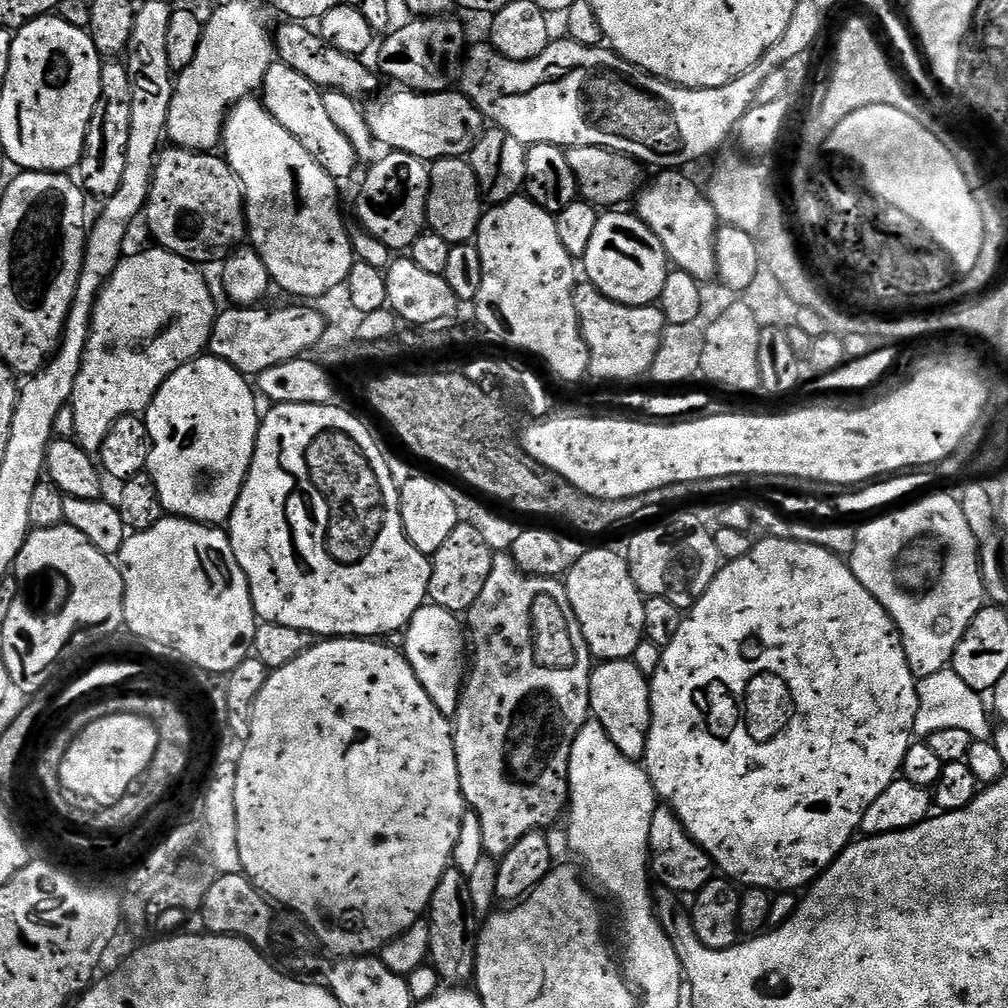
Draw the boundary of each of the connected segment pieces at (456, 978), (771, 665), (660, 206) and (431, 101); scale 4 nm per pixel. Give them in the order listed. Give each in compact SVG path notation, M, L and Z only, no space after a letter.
M449 866L439 879L426 914L430 926L429 963L448 986L469 983L476 971L476 946L480 924L470 897L467 875Z
M757 539L753 543L750 554L746 554L746 558L729 560L721 567L720 572L714 578L714 582L710 582L706 594L702 594L702 598L698 598L696 605L685 615L682 626L678 626L678 634L674 637L674 642L670 642L670 646L662 649L664 660L658 666L655 676L651 677L650 680L652 686L652 725L650 726L650 734L646 742L646 754L642 763L648 769L648 776L652 779L657 797L676 813L677 818L682 822L682 826L690 834L690 838L694 838L694 842L698 842L698 846L702 850L706 850L706 854L710 854L713 865L719 871L721 868L724 871L721 873L727 879L737 885L749 888L804 890L843 854L849 844L853 843L854 837L860 832L860 823L866 814L866 810L870 810L870 805L877 800L878 794L882 794L882 790L886 790L886 786L893 784L901 775L906 750L910 750L910 746L914 743L914 718L918 714L918 690L916 689L918 677L910 670L904 647L900 641L900 632L897 630L895 622L890 618L890 614L873 598L870 590L866 590L866 586L862 586L862 582L858 582L858 578L852 573L851 567L841 557L835 556L833 552L822 546L803 544L793 540L763 539Z
M664 170L652 185L645 187L635 197L635 215L639 216L646 226L650 226L658 242L664 244L664 253L679 271L690 274L696 280L715 281L716 271L716 233L718 219L714 206L709 202L705 189L700 188L680 170Z
M406 87L396 91L400 92L382 97L372 109L367 109L368 125L377 145L393 152L414 154L414 158L425 162L464 158L474 150L478 138L484 133L486 121L463 92L413 92Z

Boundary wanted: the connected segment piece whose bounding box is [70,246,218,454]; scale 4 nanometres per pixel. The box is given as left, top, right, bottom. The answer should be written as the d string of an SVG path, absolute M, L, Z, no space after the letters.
M159 246L151 247L137 256L125 255L96 297L86 354L82 358L78 382L74 382L70 401L74 410L74 439L80 447L93 454L99 453L102 442L106 442L106 434L110 434L110 426L114 426L118 418L147 410L162 382L166 382L178 366L196 359L207 349L212 323L218 315L212 292L200 273L203 271L191 260Z

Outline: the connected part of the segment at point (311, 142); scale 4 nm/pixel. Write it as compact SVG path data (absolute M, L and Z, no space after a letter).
M273 62L270 70L266 70L262 99L266 110L274 114L274 118L278 118L278 122L286 126L286 130L290 130L290 134L294 134L294 138L298 138L298 142L302 142L302 146L310 150L310 154L314 154L326 174L330 174L338 182L344 182L355 174L358 157L354 142L350 142L350 138L346 138L346 134L342 134L342 130L334 126L334 121L326 110L324 92L314 82L310 82L310 78L298 74L298 70L290 70L290 66Z

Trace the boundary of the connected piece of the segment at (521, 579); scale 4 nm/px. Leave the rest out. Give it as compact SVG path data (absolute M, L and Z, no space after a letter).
M497 551L492 558L490 578L486 578L486 587L474 606L466 613L466 628L470 633L470 644L476 647L476 657L471 657L470 671L464 681L464 690L460 693L458 710L454 717L454 746L458 758L458 778L462 786L465 805L482 822L482 842L487 855L493 858L505 856L512 849L518 838L526 838L526 834L551 829L556 819L565 815L568 808L568 767L570 766L570 750L574 750L574 738L578 738L578 730L586 726L590 719L590 678L594 667L594 657L586 646L586 638L582 638L582 626L576 624L576 615L570 606L570 598L566 594L563 583L550 576L529 576L516 565L516 559L507 551Z

